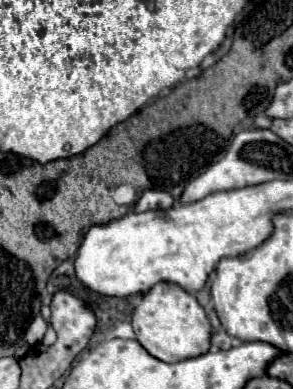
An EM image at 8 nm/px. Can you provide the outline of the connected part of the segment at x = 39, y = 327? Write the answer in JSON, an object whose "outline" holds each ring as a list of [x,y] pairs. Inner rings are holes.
{"outline":[[[37,315],[37,317],[33,319],[33,323],[29,325],[27,333],[25,333],[25,341],[27,341],[29,345],[35,345],[35,343],[39,343],[39,341],[43,339],[45,331],[47,331],[47,321],[45,321],[41,315]]]}

